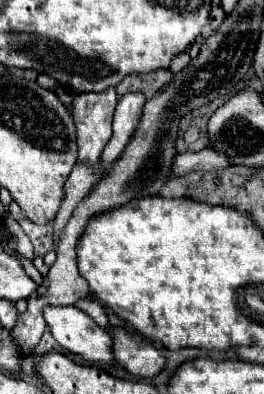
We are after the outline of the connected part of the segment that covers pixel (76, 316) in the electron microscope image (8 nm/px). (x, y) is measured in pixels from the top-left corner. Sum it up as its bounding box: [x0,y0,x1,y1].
[43,306,115,364]

